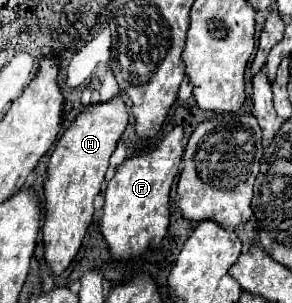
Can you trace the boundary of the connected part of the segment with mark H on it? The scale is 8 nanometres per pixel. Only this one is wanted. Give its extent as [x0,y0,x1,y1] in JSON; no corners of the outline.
[45,96,127,276]

